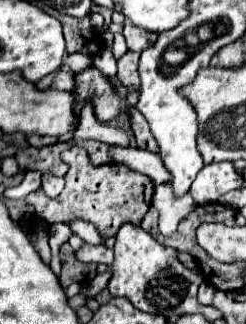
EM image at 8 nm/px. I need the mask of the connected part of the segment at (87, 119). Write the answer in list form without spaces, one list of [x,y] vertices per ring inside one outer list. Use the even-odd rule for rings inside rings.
[[[86,104],[82,110],[82,120],[74,132],[74,138],[78,138],[78,140],[102,140],[102,142],[116,144],[116,146],[130,146],[128,132],[122,126],[120,126],[120,132],[116,132],[116,128],[112,128],[110,124],[100,124],[92,114],[90,104]]]

